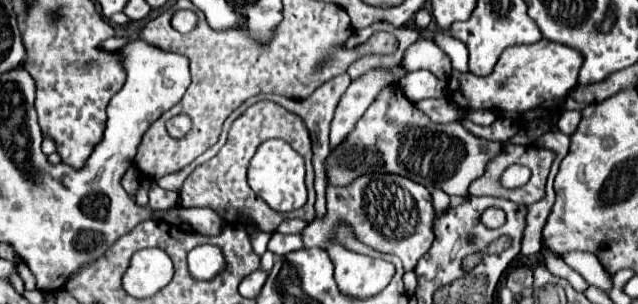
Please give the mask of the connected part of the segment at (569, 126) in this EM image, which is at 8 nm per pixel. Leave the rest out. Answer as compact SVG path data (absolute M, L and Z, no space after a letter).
M565 110L564 113L562 113L562 117L558 119L558 125L556 125L556 127L558 127L562 133L566 133L566 135L572 135L572 133L576 131L581 118L581 111Z

